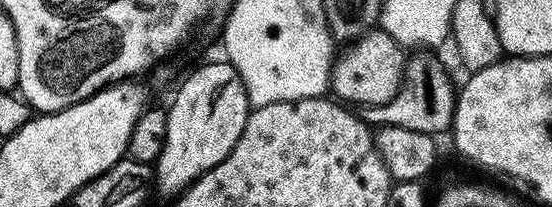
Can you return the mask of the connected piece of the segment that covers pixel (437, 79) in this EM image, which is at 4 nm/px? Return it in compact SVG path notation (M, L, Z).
M417 53L405 63L405 74L401 77L399 91L387 103L367 105L359 116L370 127L407 127L407 131L419 131L438 135L450 128L457 106L458 90L453 89L453 81L445 70L445 65L433 53Z

